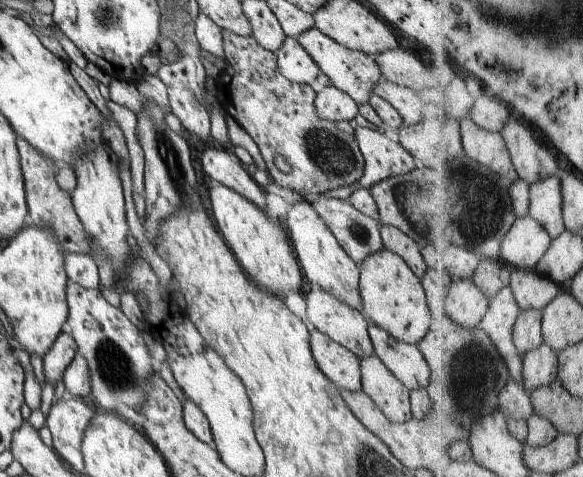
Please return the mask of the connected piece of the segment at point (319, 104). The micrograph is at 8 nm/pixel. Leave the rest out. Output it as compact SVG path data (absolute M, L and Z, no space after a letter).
M330 85L323 88L314 98L314 107L317 114L331 122L359 121L359 109L356 100L346 92Z

